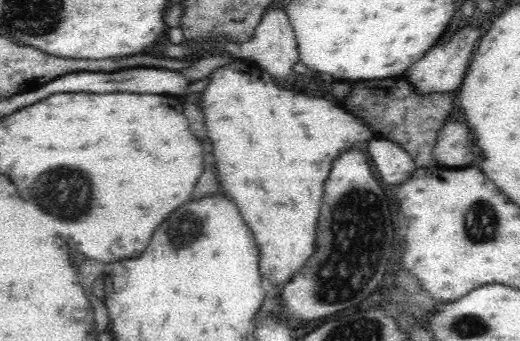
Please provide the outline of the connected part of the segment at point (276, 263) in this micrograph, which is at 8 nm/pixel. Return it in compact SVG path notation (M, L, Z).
M232 57L227 64L215 68L207 76L208 82L204 90L200 94L201 111L203 113L203 120L206 126L206 132L211 138L213 144L213 154L215 154L215 162L217 162L217 176L219 176L219 192L223 188L223 192L227 196L233 198L234 203L239 209L242 219L245 224L251 228L256 245L260 253L260 272L267 276L267 280L275 286L275 290L280 288L286 282L291 280L291 274L295 274L295 270L313 254L315 250L315 222L319 218L319 208L321 208L321 198L323 198L323 186L325 180L329 176L331 164L335 158L339 158L339 154L343 151L351 150L355 144L359 142L369 142L373 139L371 129L359 120L359 118L347 113L341 107L333 106L331 102L323 100L323 98L309 98L305 94L294 94L292 87L282 88L277 86L276 82L271 78L271 75L266 70L262 70L255 62L247 59L239 59Z

